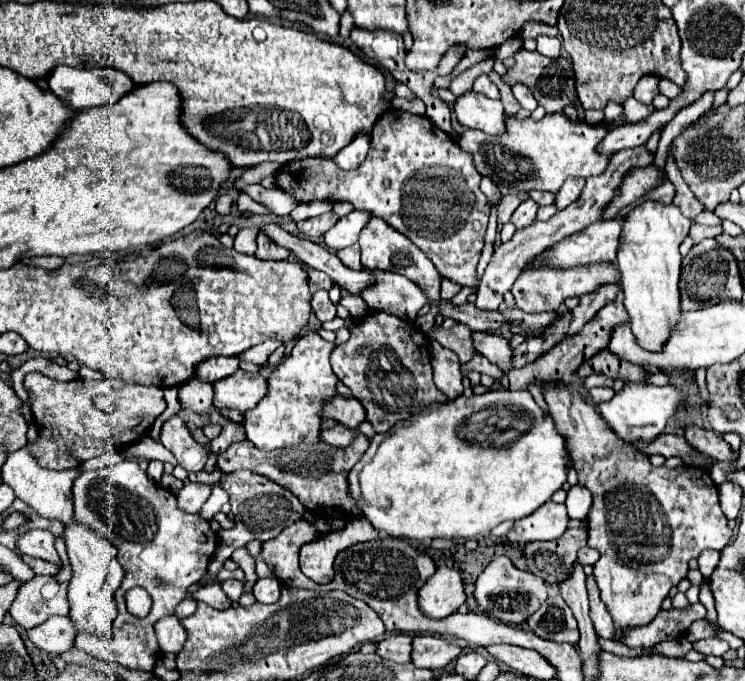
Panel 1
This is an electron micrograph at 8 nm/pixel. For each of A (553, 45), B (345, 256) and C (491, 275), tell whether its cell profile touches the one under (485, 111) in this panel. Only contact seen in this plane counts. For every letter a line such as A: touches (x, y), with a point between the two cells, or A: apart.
A: apart
B: apart
C: apart

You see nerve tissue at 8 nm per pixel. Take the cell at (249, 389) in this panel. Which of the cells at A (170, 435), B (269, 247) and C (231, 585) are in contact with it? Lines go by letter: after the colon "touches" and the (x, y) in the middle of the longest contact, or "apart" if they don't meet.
A: apart
B: apart
C: apart

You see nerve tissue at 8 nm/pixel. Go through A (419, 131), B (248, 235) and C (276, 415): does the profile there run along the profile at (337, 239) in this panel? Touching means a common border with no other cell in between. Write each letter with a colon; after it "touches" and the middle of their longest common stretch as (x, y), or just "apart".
A: touches (365, 210)
B: apart
C: apart

